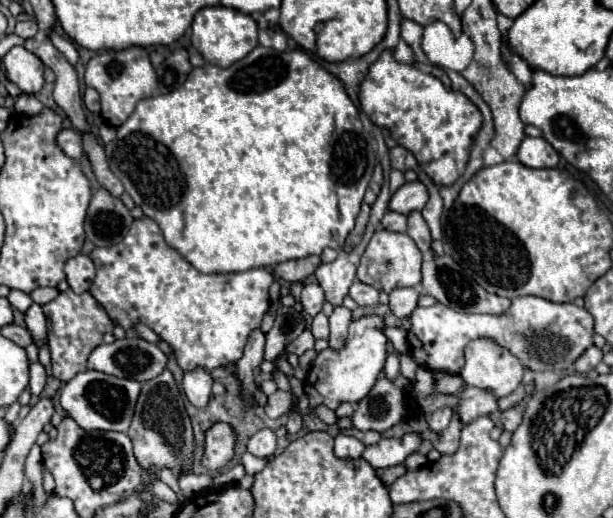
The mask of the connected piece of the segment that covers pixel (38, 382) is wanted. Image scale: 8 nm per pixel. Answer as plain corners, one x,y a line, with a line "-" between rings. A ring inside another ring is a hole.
32,362
30,364
30,392
32,394
40,394
42,388
46,384
46,370
40,362

